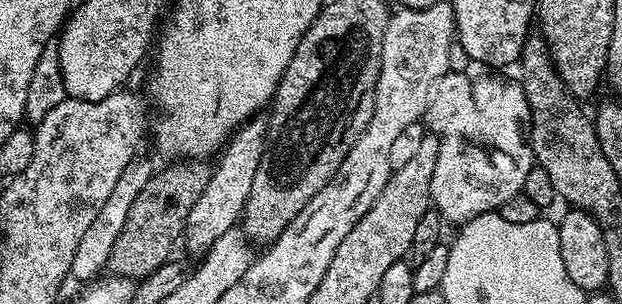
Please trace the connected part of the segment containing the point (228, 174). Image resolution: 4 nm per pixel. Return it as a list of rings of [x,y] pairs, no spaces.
[[[257,116],[250,118],[228,139],[223,147],[222,153],[219,155],[219,158],[221,157],[220,163],[215,163],[212,166],[210,184],[206,184],[206,192],[202,192],[202,196],[198,196],[198,204],[194,204],[194,208],[190,208],[190,216],[184,225],[182,242],[183,245],[188,245],[190,253],[197,254],[197,256],[207,254],[214,244],[214,240],[218,240],[218,236],[222,236],[222,232],[230,232],[230,228],[241,221],[244,205],[250,196],[250,186],[254,184],[254,176],[258,173],[258,164],[262,164],[264,149],[268,147],[270,141],[268,137],[269,125],[270,122],[267,117]]]

